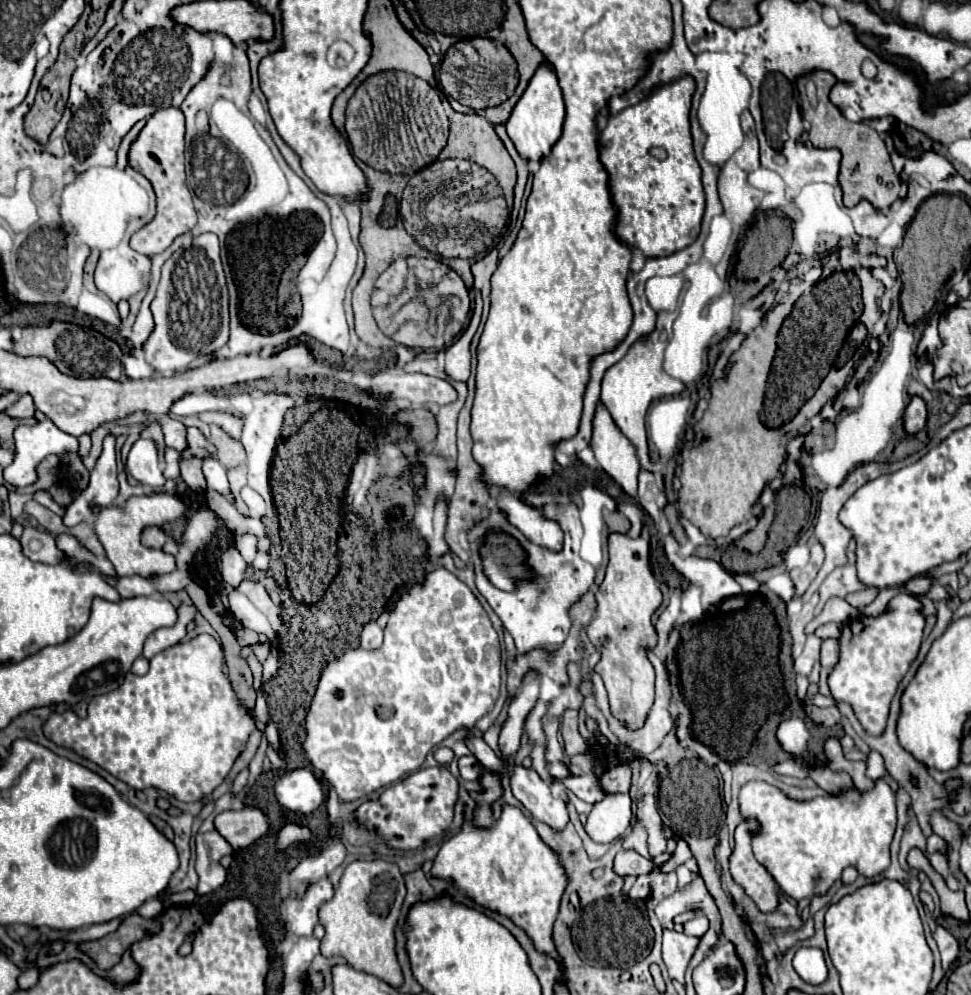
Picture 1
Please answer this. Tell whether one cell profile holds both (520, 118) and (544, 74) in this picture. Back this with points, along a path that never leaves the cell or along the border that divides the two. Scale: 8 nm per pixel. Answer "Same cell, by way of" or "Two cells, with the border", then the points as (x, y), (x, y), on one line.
Same cell, by way of (535, 101)

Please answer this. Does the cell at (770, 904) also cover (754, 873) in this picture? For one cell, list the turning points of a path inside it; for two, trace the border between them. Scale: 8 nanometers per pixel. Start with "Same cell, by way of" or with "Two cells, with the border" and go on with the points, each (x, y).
Same cell, by way of (769, 893)

